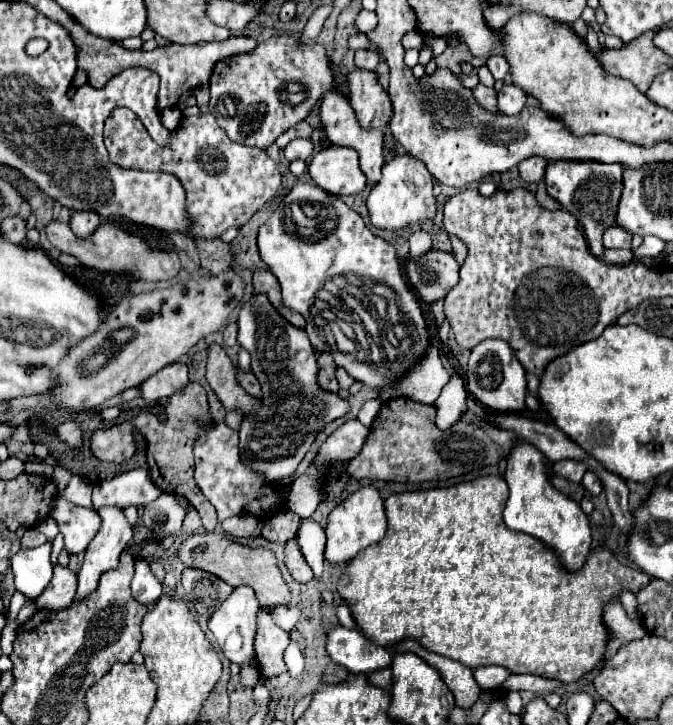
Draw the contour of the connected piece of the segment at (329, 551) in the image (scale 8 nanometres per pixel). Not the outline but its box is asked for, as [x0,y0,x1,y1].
[326,486,386,564]

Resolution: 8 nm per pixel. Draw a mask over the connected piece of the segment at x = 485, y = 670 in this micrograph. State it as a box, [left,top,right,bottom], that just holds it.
[474,666,508,690]

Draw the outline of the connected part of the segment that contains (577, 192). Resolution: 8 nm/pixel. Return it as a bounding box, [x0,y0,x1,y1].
[544,160,622,256]

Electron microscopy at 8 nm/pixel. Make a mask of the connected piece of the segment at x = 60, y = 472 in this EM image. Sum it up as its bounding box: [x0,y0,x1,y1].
[45,456,72,492]

